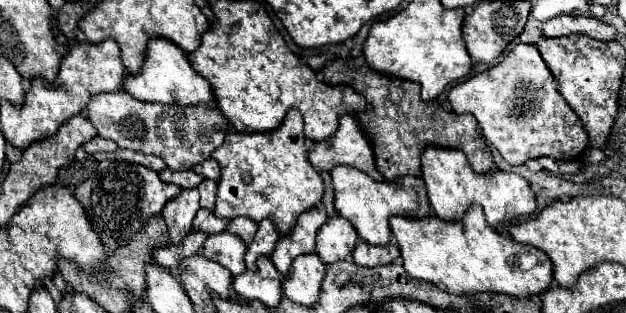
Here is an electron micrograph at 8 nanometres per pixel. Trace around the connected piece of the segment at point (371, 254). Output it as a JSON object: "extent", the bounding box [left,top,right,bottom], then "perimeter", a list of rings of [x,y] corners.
{"extent":[352,242,400,268],"perimeter":[[[358,242],[352,258],[356,264],[366,266],[366,268],[374,268],[374,266],[384,266],[394,262],[396,258],[400,258],[400,250],[396,244],[386,244],[386,246],[370,246],[366,242]]]}

